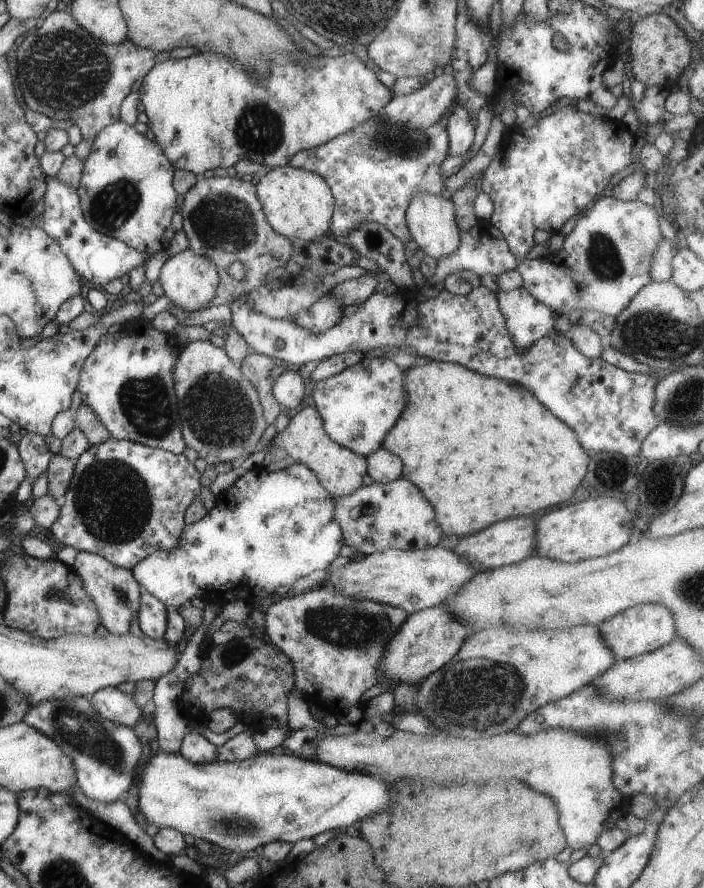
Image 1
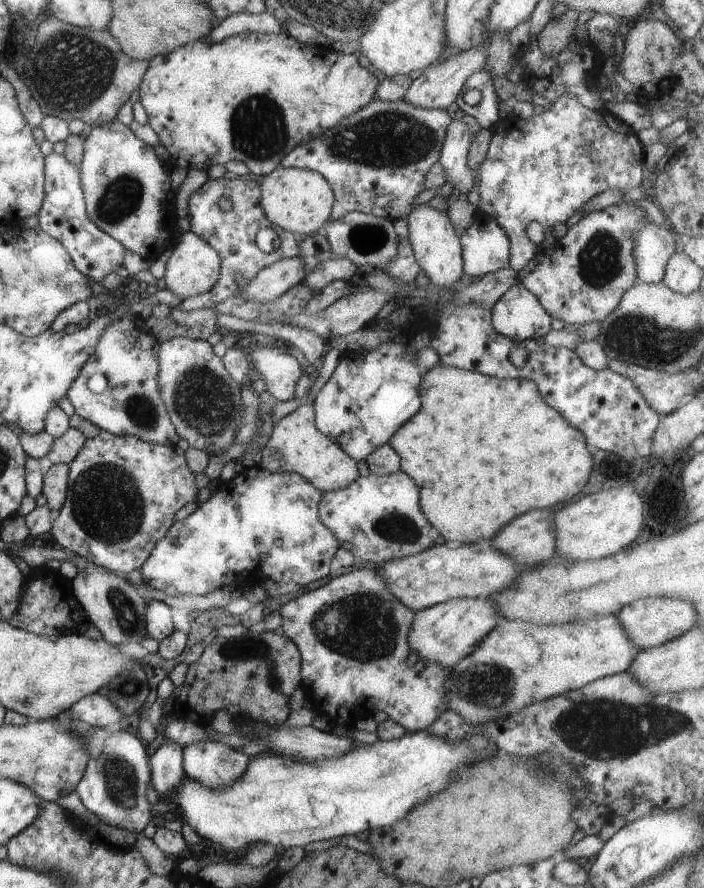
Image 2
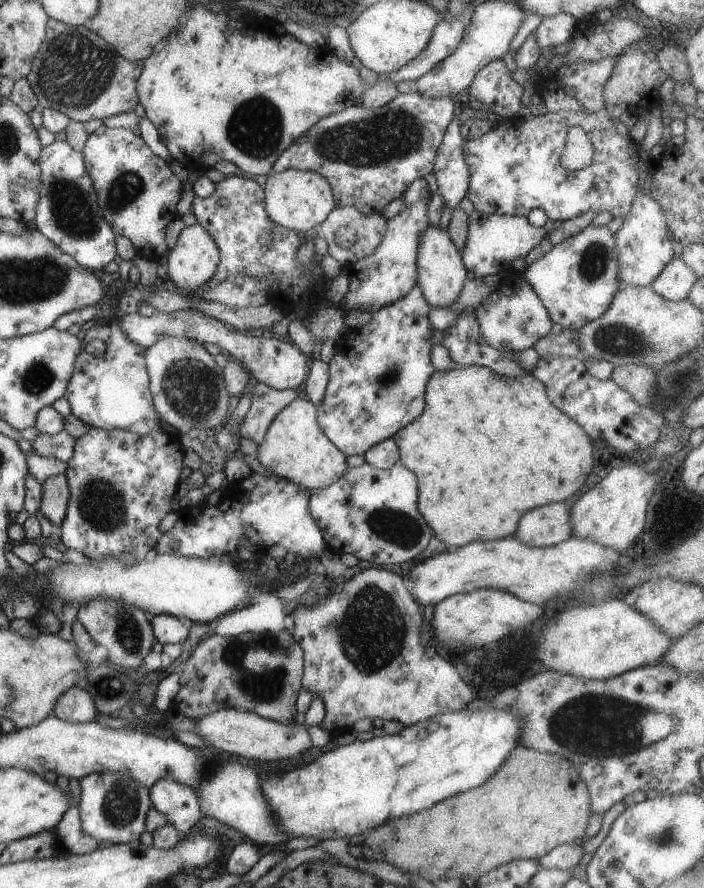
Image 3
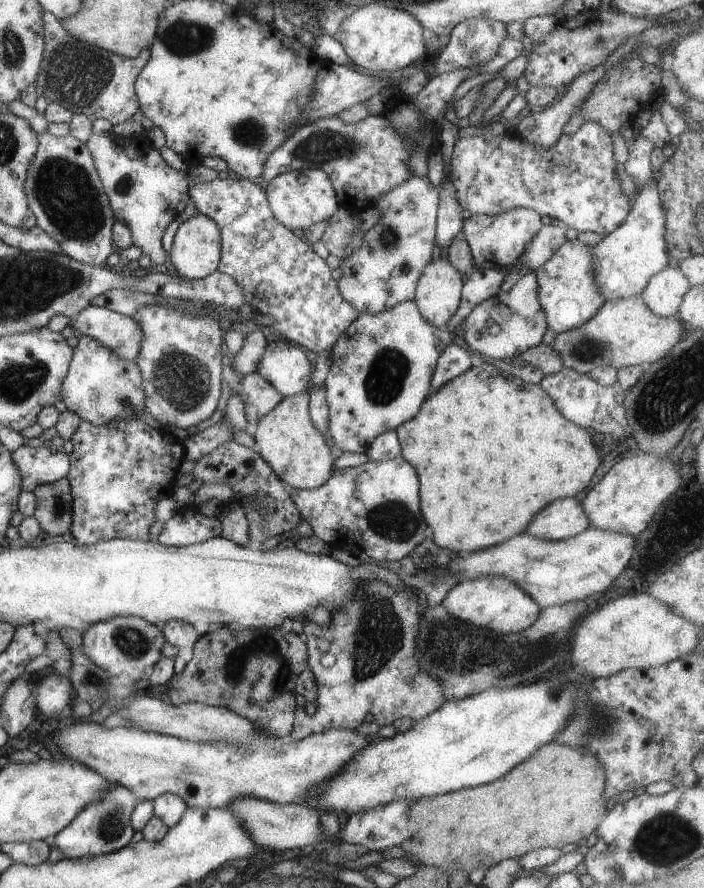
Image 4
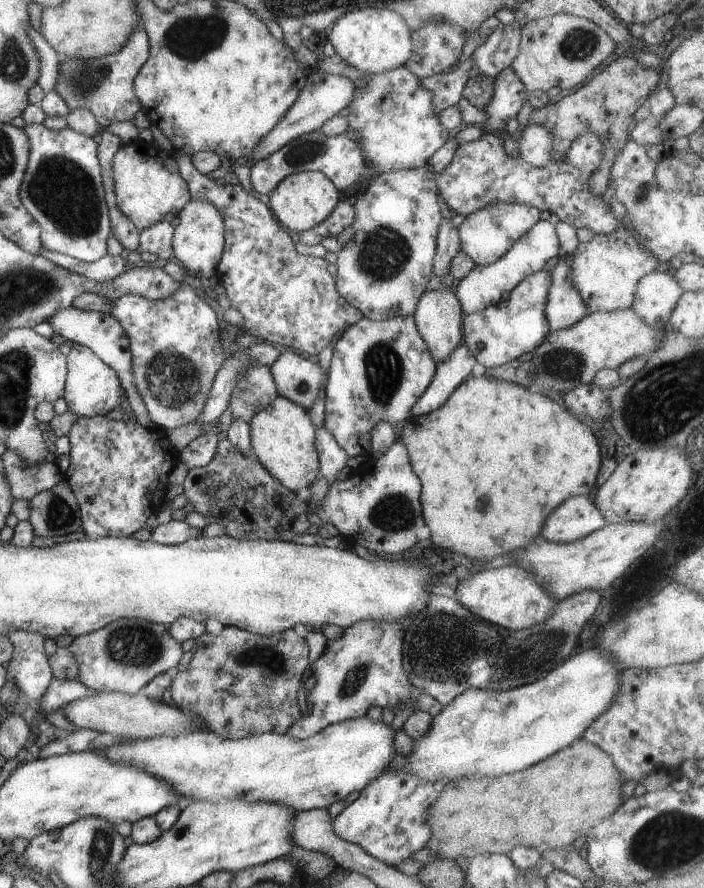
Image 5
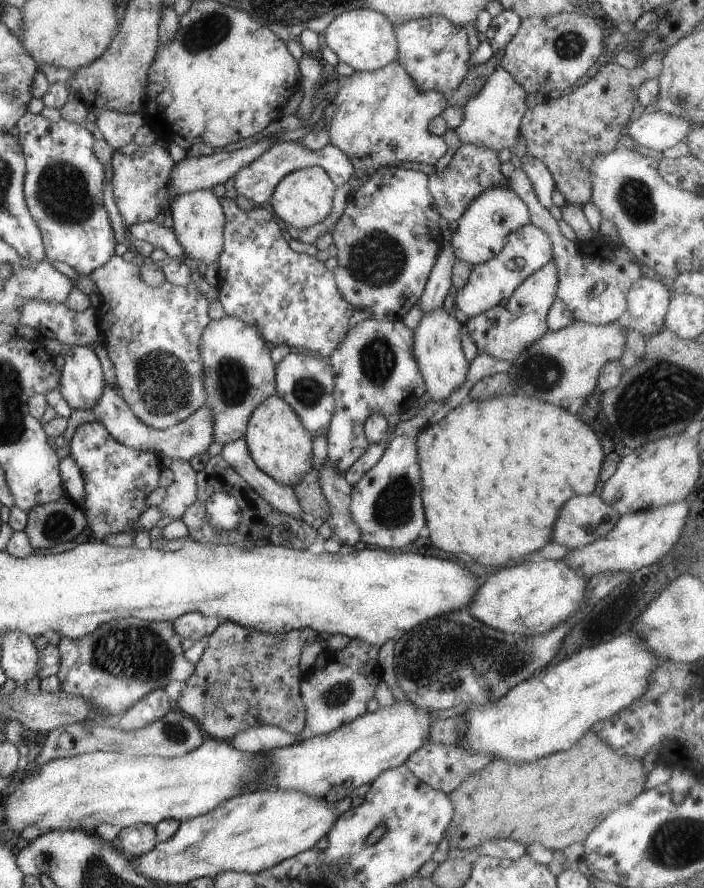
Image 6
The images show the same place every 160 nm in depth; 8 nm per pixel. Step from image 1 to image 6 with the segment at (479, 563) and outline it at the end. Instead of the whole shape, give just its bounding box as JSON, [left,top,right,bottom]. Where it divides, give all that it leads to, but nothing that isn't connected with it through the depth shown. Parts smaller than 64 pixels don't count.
[550,493,619,550]

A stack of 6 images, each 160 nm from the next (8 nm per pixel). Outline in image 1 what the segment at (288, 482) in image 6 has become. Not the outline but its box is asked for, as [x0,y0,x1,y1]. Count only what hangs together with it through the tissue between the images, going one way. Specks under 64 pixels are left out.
[261,406,366,497]

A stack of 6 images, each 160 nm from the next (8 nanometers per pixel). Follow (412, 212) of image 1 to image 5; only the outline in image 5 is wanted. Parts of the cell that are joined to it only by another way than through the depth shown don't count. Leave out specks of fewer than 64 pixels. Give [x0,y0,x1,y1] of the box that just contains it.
[412,287,463,368]

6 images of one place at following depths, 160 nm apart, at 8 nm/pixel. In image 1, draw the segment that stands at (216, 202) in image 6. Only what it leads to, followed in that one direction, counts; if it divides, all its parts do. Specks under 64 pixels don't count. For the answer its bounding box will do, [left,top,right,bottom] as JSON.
[158,248,218,313]

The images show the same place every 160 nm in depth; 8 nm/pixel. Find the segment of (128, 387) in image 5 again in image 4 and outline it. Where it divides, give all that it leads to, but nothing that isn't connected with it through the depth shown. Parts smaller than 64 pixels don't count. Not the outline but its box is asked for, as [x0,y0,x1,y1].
[69,304,142,361]

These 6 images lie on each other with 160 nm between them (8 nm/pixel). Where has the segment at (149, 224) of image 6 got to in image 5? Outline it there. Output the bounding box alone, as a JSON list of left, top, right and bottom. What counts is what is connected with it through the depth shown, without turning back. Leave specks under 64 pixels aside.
[137,222,173,260]

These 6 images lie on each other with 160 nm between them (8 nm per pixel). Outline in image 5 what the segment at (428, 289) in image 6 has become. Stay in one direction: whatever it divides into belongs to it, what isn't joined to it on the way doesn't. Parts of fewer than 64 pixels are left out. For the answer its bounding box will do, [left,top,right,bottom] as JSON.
[431,219,459,278]

